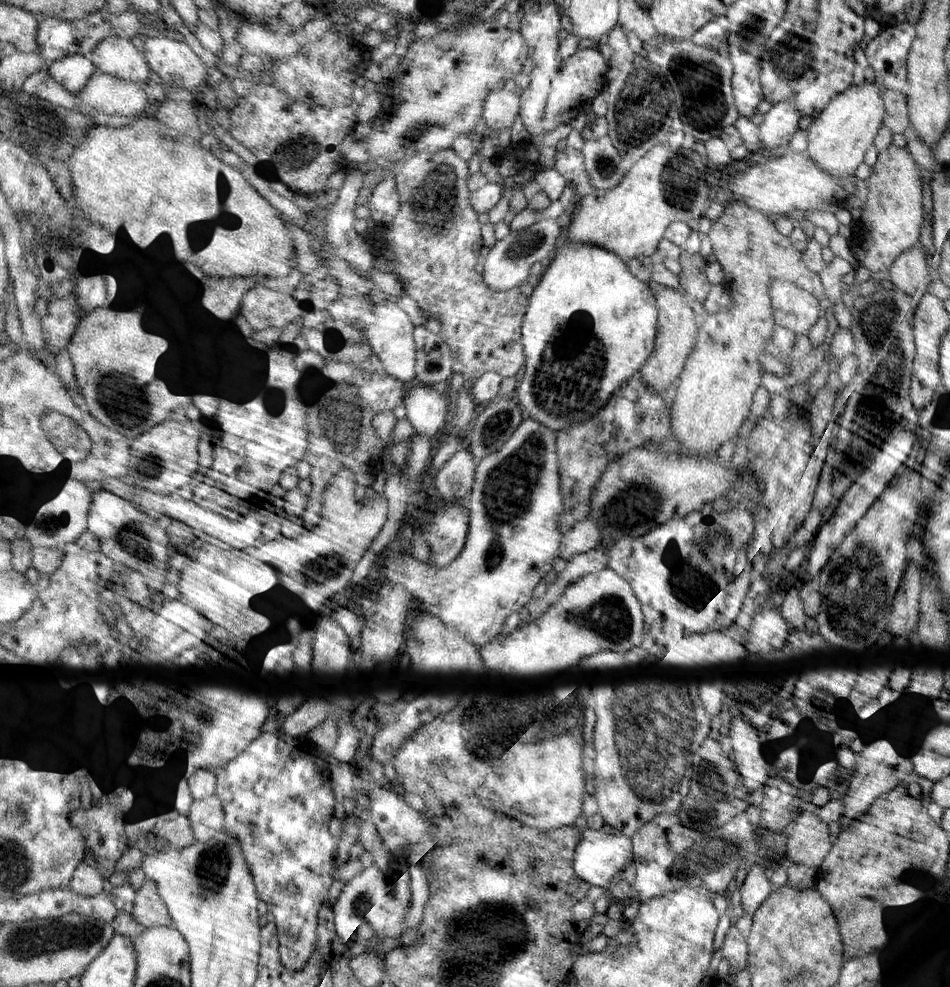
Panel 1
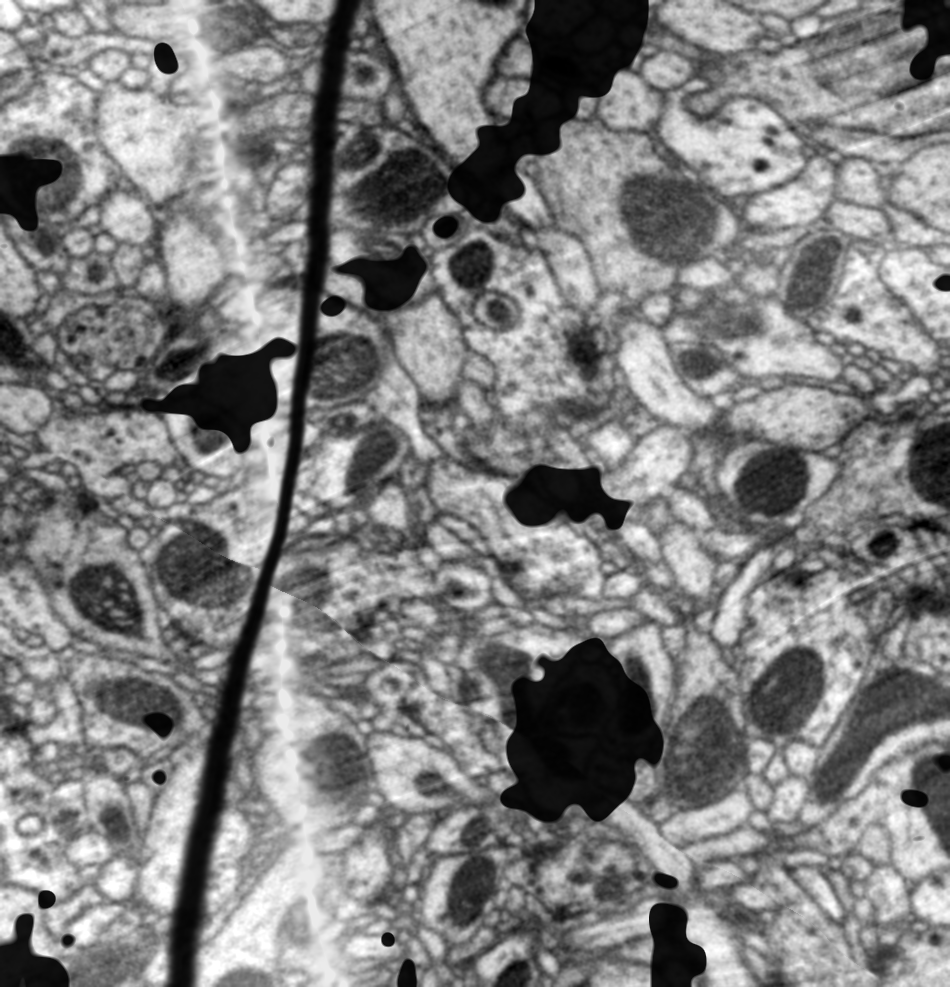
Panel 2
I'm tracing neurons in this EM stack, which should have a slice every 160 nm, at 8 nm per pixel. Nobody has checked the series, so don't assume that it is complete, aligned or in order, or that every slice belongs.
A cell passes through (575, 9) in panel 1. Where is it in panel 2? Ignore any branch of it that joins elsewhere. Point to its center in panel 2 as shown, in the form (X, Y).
(20, 408)

